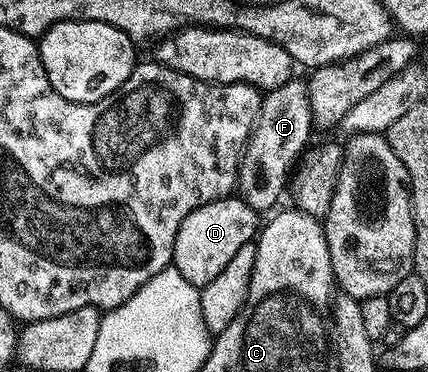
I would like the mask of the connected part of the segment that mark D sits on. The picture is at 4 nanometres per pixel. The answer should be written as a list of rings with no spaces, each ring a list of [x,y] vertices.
[[[226,197],[216,199],[199,209],[195,209],[179,225],[179,233],[175,233],[175,249],[173,250],[172,266],[177,268],[191,285],[198,289],[205,287],[223,269],[243,245],[254,242],[259,231],[258,212],[251,209],[245,200],[240,197]]]

